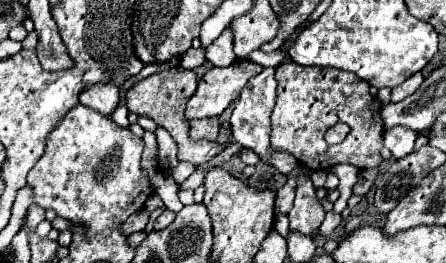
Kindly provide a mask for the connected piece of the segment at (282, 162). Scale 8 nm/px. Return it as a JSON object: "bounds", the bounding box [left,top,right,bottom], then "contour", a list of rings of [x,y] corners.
{"bounds":[230,67,298,175],"contour":[[[273,67],[264,68],[261,73],[252,77],[246,87],[242,89],[236,107],[232,111],[230,117],[230,127],[232,127],[232,137],[246,149],[252,149],[264,163],[272,165],[274,169],[278,169],[282,175],[292,175],[294,171],[298,171],[298,161],[286,153],[286,151],[278,151],[270,145],[270,113],[274,109],[276,103],[277,81],[275,79],[275,69]]]}

